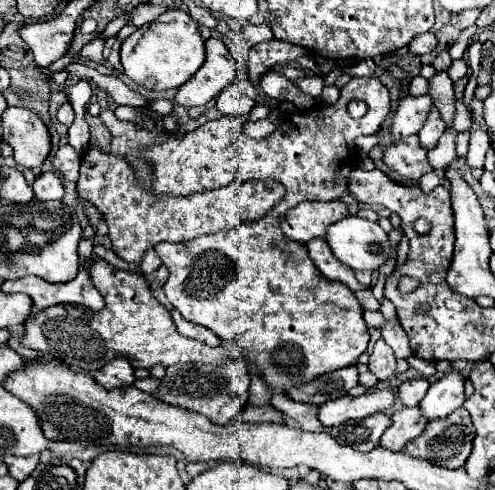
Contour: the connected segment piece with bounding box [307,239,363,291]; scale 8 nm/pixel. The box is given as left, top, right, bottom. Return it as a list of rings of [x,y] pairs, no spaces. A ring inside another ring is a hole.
[[[311,239],[311,243],[307,243],[307,251],[311,261],[317,265],[317,269],[329,279],[329,281],[341,281],[345,283],[351,291],[359,291],[363,289],[361,283],[357,283],[357,279],[353,277],[353,271],[349,267],[343,267],[343,263],[339,263],[335,259],[335,255],[331,253],[329,245],[325,239]]]

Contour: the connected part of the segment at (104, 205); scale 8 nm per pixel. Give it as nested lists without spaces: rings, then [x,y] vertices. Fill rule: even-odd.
[[[89,147],[83,155],[77,193],[93,201],[103,213],[109,225],[113,251],[125,261],[139,263],[143,253],[159,241],[183,243],[201,235],[233,229],[239,223],[251,223],[265,217],[281,201],[281,197],[285,197],[285,187],[273,179],[245,183],[233,181],[208,193],[195,193],[179,199],[163,197],[161,201],[157,201],[135,181],[128,160],[103,153],[96,147]]]

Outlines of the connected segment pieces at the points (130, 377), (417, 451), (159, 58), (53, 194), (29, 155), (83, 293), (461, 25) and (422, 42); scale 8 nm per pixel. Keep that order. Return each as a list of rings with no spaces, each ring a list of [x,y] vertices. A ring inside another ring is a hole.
[[[113,359],[103,369],[93,371],[93,379],[101,387],[111,391],[111,389],[117,389],[117,387],[133,385],[135,383],[135,373],[133,373],[133,367],[127,359]]]
[[[461,407],[459,411],[451,413],[447,419],[435,419],[431,423],[427,423],[425,431],[413,439],[405,451],[413,457],[419,459],[427,459],[439,467],[447,467],[447,469],[457,469],[463,467],[471,449],[473,449],[473,437],[475,437],[475,427],[471,423],[471,417],[467,415],[467,411]]]
[[[171,9],[159,15],[149,25],[137,29],[133,37],[121,45],[123,73],[147,91],[167,91],[181,87],[199,71],[205,61],[205,45],[199,23],[181,9]]]
[[[47,171],[41,173],[35,181],[33,181],[33,193],[39,201],[51,201],[51,199],[63,199],[65,195],[65,187],[63,187],[63,179],[55,173],[55,171]]]
[[[7,107],[1,117],[1,139],[15,151],[15,161],[35,169],[49,155],[49,131],[43,121],[25,107]]]
[[[83,263],[79,269],[79,275],[73,281],[49,283],[49,281],[39,279],[39,277],[23,277],[17,281],[3,281],[1,291],[5,295],[11,295],[11,293],[31,295],[33,307],[37,311],[47,309],[51,305],[59,305],[59,303],[77,303],[77,305],[85,305],[89,309],[101,309],[103,307],[103,297],[93,287]]]
[[[461,11],[461,13],[453,13],[451,15],[451,25],[455,29],[467,29],[471,25],[475,25],[475,19],[479,17],[479,11]]]
[[[429,31],[429,33],[417,35],[407,47],[409,47],[409,53],[411,53],[411,55],[417,55],[417,57],[421,57],[421,55],[429,55],[429,53],[435,51],[435,47],[437,47],[437,39],[435,39],[435,35]]]

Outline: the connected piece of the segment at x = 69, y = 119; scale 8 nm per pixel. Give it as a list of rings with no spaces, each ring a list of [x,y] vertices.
[[[67,101],[67,103],[63,103],[63,105],[59,105],[59,109],[57,109],[57,121],[59,123],[63,123],[63,125],[71,125],[73,123],[73,107],[71,107],[71,103]]]

